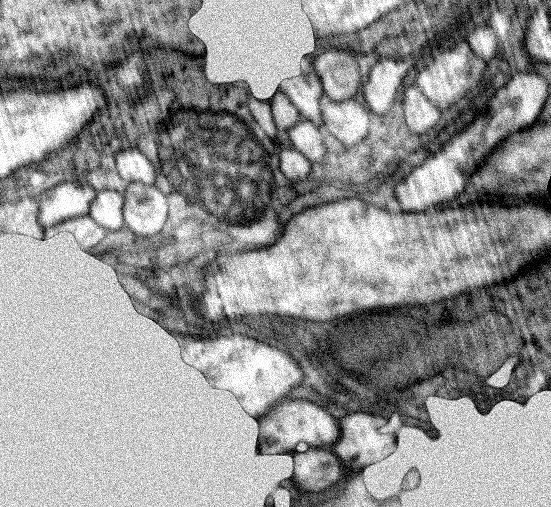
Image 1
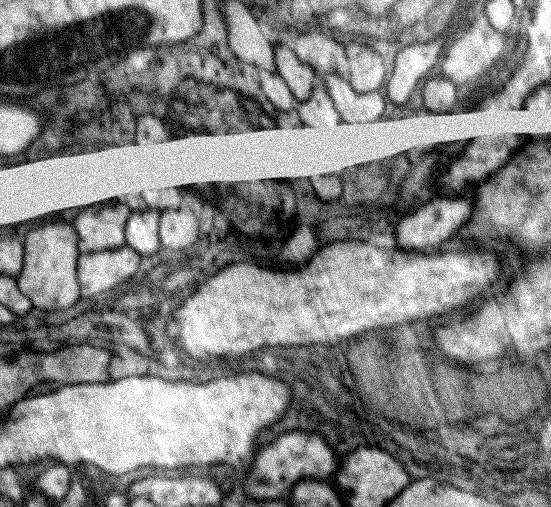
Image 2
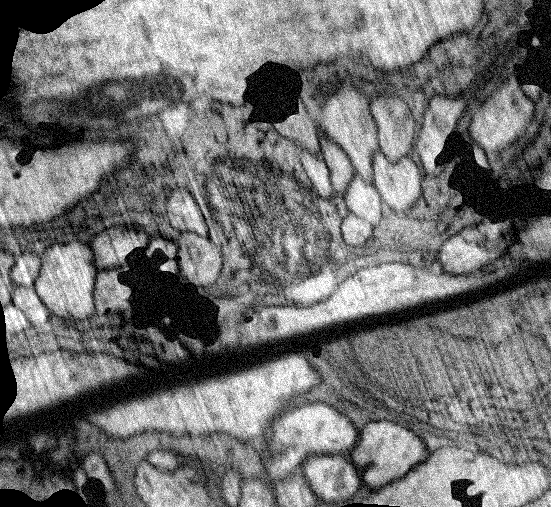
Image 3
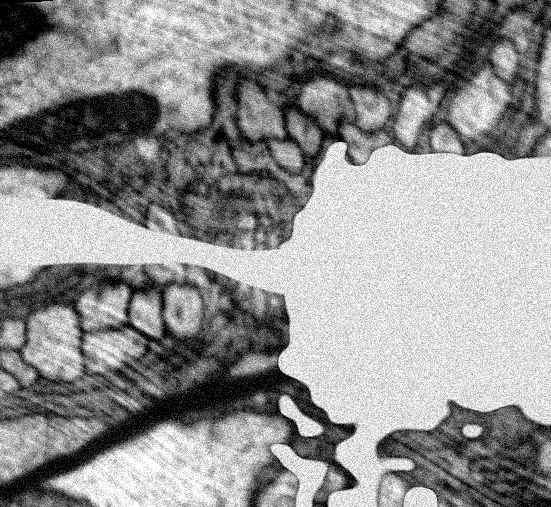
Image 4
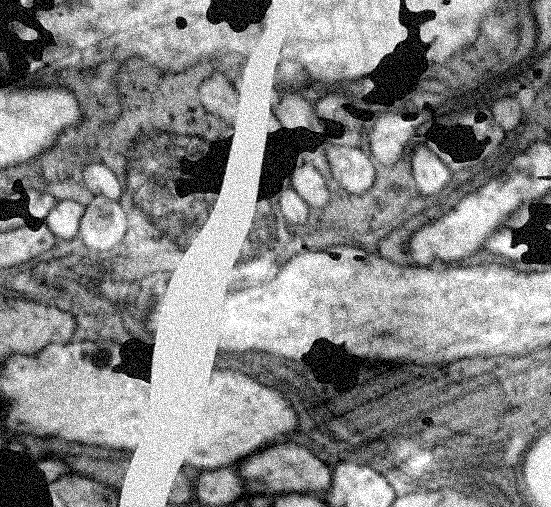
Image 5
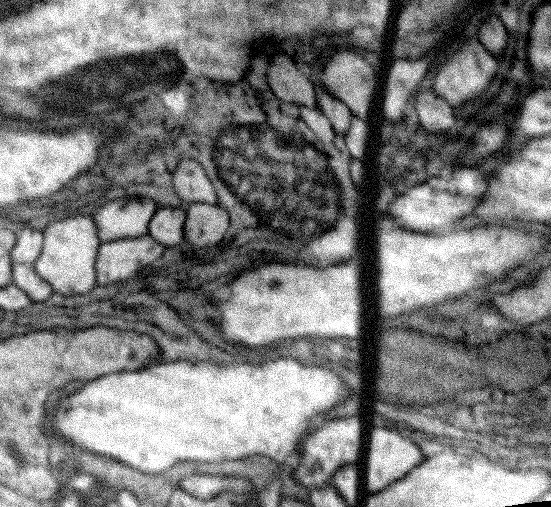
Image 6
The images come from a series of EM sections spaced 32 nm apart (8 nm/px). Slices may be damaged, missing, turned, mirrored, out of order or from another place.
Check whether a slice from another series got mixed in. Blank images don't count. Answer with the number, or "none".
none

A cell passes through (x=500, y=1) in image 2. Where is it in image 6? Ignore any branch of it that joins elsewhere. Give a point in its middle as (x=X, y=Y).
(x=493, y=35)

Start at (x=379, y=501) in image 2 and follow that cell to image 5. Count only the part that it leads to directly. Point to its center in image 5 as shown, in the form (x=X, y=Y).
(x=359, y=492)

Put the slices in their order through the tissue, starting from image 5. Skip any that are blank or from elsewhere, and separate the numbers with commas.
5, 1, 3, 6, 4, 2

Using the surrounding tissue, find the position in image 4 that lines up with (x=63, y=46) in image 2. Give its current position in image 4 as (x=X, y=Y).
(x=66, y=119)

